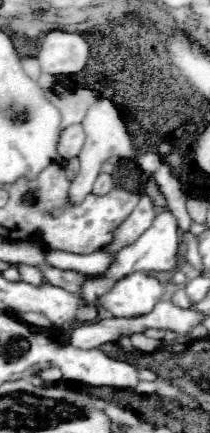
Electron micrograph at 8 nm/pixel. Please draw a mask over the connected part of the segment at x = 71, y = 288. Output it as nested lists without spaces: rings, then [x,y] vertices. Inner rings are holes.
[[[48,264],[42,268],[42,274],[50,284],[60,286],[60,288],[64,288],[64,290],[71,293],[80,292],[81,284],[92,278],[92,276],[80,274],[80,272],[60,270],[60,268],[54,268],[54,266],[48,266]]]

